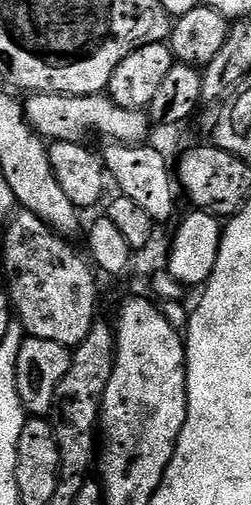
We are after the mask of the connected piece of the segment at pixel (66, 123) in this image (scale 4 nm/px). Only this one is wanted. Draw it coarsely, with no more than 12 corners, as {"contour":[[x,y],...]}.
{"contour":[[30,93],[44,139],[142,143],[152,122],[109,95]]}

